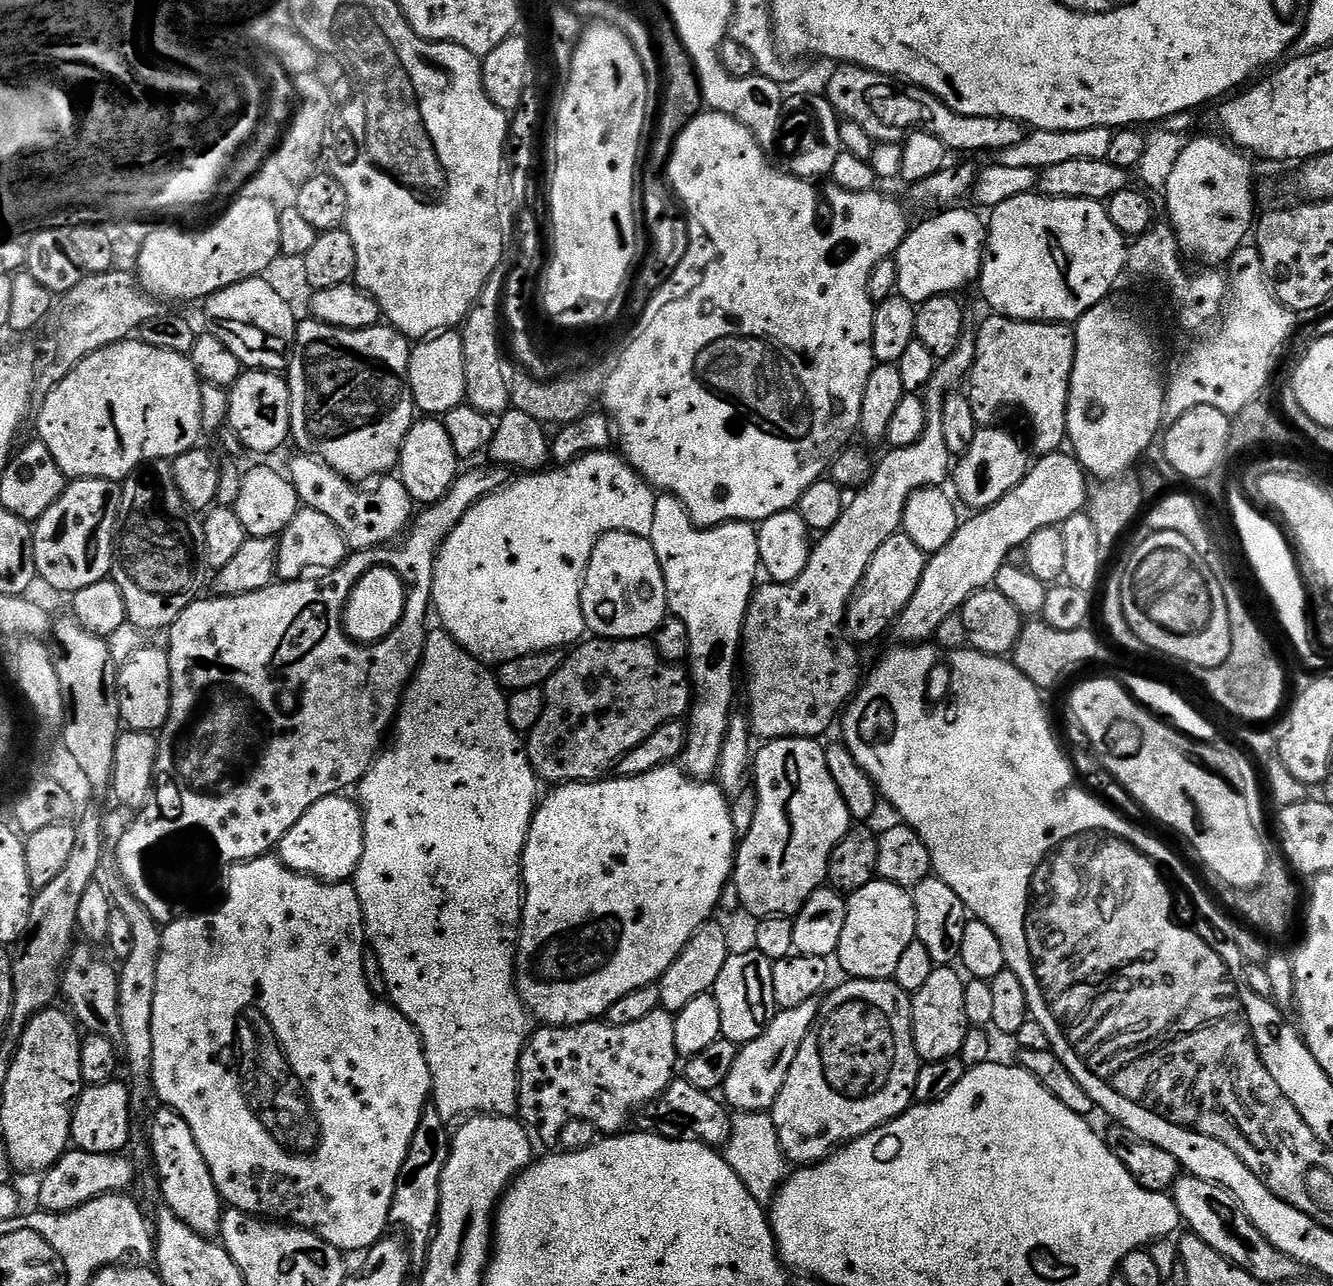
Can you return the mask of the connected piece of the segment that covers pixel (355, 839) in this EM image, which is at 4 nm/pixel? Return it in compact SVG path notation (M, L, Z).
M348 794L327 796L280 839L278 855L280 861L290 870L300 872L304 876L312 876L316 880L325 880L327 884L343 884L351 881L358 870L358 862L364 853L364 814L359 803Z

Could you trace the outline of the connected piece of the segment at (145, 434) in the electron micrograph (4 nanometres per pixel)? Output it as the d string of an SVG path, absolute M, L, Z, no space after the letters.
M138 338L123 340L120 344L111 344L105 348L99 348L94 354L90 354L85 360L80 360L78 366L74 366L56 384L51 385L48 397L44 400L44 405L40 408L40 413L36 416L35 435L54 454L54 462L63 470L64 475L69 478L102 478L103 480L114 480L123 482L137 471L141 466L153 460L167 460L169 462L181 456L184 452L189 452L191 448L197 447L201 443L200 436L204 432L202 426L202 394L200 385L202 381L200 375L194 370L191 359L183 352L171 352L170 350L158 350L158 346L146 346Z

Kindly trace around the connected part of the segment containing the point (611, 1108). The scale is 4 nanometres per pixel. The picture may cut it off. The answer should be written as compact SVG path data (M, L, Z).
M658 1007L639 1022L630 1022L630 1026L593 1022L571 1024L569 1028L537 1027L528 1037L518 1066L516 1106L519 1119L531 1129L537 1141L555 1141L562 1126L571 1120L590 1122L600 1134L619 1134L625 1131L629 1127L628 1119L631 1116L633 1119L637 1110L655 1102L672 1085L672 1071L678 1063L674 1046L675 1021L673 1013Z

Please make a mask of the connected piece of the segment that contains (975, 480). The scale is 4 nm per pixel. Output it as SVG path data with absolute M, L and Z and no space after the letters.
M981 427L970 448L954 464L955 495L961 505L969 504L972 510L983 510L998 503L1005 494L1014 490L1014 486L1018 486L1018 482L1022 482L1030 467L1023 446L1010 433L996 427Z

